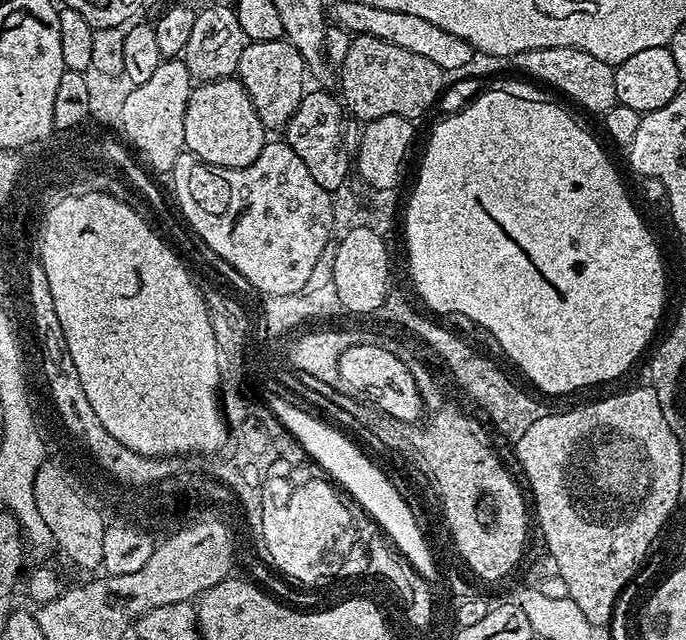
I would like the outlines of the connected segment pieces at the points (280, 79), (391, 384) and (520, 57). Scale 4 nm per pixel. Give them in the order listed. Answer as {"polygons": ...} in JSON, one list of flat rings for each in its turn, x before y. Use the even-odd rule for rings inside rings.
{"polygons":[[[286,38,270,42,253,40,242,50,242,58,238,62,240,85,246,94,250,94,250,102,254,102,254,110,258,110,258,118,268,130,287,129,306,91,304,75,306,69,302,54,298,54,298,50]],[[358,345,340,358,341,382,352,396,401,422,419,421,425,415,424,398,418,376,408,369,404,356,395,356,382,346]],[[539,48,529,52,519,52,518,55,511,57,510,64,520,71,517,73,523,74,541,85,544,83,549,84,552,88,561,88,574,103,581,104,588,112,603,114,609,112,618,102,615,67,601,62,599,58,594,58,594,54,586,54,586,50]]]}

